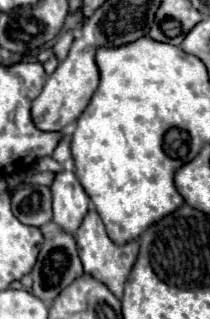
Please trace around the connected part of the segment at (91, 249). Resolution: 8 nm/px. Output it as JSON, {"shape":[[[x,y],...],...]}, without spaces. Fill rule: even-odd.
{"shape":[[[90,206],[90,210],[86,212],[80,228],[76,230],[76,242],[78,242],[78,254],[82,258],[82,264],[84,264],[84,272],[98,278],[100,282],[104,282],[118,298],[122,298],[122,290],[124,290],[124,282],[132,270],[132,264],[138,256],[138,242],[132,240],[132,242],[126,242],[124,246],[118,246],[114,244],[106,230],[104,230],[104,224],[98,216],[98,212]]]}

